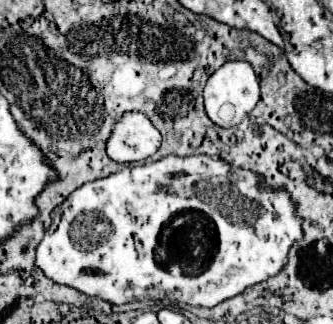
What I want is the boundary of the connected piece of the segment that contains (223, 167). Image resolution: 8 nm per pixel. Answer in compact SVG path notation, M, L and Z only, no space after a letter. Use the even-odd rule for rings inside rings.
M165 156L161 160L155 160L151 164L141 164L141 166L127 166L117 174L111 174L107 178L99 178L93 182L83 184L75 192L69 194L69 198L53 212L53 224L45 232L43 240L37 246L37 266L43 270L47 278L51 278L57 284L65 284L71 288L77 288L79 292L87 296L95 296L101 300L107 300L111 304L125 304L133 300L155 300L155 290L163 292L165 298L191 304L191 306L205 306L213 308L221 304L223 300L229 300L237 294L243 294L247 288L253 284L265 282L277 272L281 272L287 264L289 250L295 242L301 240L303 228L301 228L301 216L297 216L297 202L285 192L285 188L269 188L265 186L263 176L257 176L249 168L237 168L229 164L227 160L221 158L211 158L211 156Z

